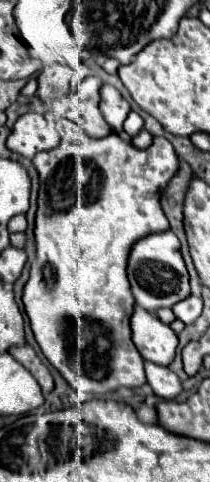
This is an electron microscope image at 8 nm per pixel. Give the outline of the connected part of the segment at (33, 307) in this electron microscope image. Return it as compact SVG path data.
M59 120L57 130L61 144L33 158L33 166L39 172L39 198L35 212L35 262L31 264L31 276L23 288L25 312L43 356L75 392L105 394L121 386L137 388L147 380L143 358L131 342L129 332L129 312L133 312L135 304L125 276L125 260L129 248L141 236L169 230L169 222L159 206L159 196L179 168L177 154L163 136L153 136L153 144L139 150L117 134L91 138L71 120Z

